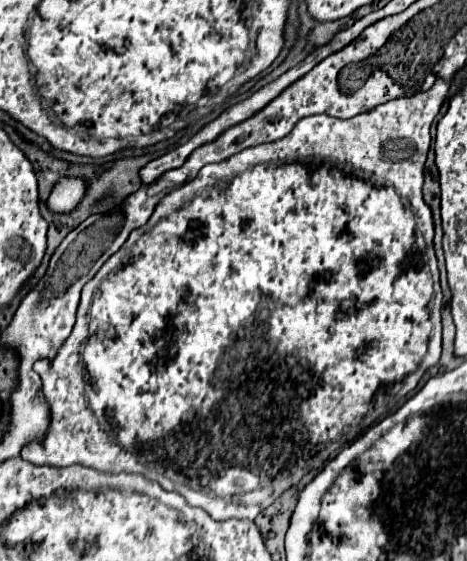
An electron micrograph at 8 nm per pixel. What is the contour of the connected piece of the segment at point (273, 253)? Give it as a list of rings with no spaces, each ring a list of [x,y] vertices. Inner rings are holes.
[[[438,79],[434,83],[434,89],[430,89],[430,91],[388,101],[368,113],[360,113],[350,119],[338,119],[338,117],[330,117],[330,115],[306,117],[306,119],[298,121],[298,125],[294,125],[294,129],[286,137],[282,137],[282,141],[256,145],[254,149],[244,149],[242,153],[236,153],[228,161],[210,163],[204,169],[200,169],[200,173],[194,181],[174,189],[174,193],[168,193],[168,197],[162,197],[162,201],[156,205],[156,213],[152,213],[150,221],[133,230],[120,251],[112,255],[104,263],[102,269],[96,273],[96,276],[84,285],[76,325],[74,325],[70,337],[64,341],[62,349],[58,349],[54,361],[38,361],[34,365],[34,369],[42,377],[44,395],[48,397],[48,401],[52,405],[50,407],[52,409],[52,425],[50,425],[44,445],[30,443],[22,449],[20,457],[30,461],[32,465],[52,465],[52,467],[84,465],[84,467],[90,467],[96,471],[106,471],[106,473],[122,473],[122,471],[142,473],[146,479],[160,483],[166,491],[180,493],[188,501],[188,505],[202,507],[216,521],[226,521],[226,519],[254,521],[258,517],[258,513],[262,513],[276,499],[280,499],[286,489],[298,485],[298,481],[314,465],[316,465],[316,469],[324,467],[324,463],[330,461],[340,447],[352,443],[360,433],[364,433],[368,427],[372,427],[380,419],[380,415],[388,413],[388,409],[398,405],[404,397],[404,393],[400,391],[404,379],[418,383],[422,379],[422,375],[438,363],[442,353],[441,310],[444,307],[444,300],[438,261],[434,243],[432,243],[434,219],[432,219],[432,209],[424,203],[422,185],[424,185],[424,165],[426,165],[430,139],[432,139],[430,127],[432,127],[434,117],[440,113],[442,103],[448,97],[448,89],[450,89],[450,85],[442,79]],[[338,147],[350,147],[348,161],[340,159],[340,151],[336,151]],[[310,157],[322,157],[322,159],[330,159],[330,161],[322,161],[322,163],[316,161],[314,171],[310,171],[304,163],[296,161],[296,159],[310,159]],[[250,159],[286,159],[286,161],[270,161],[270,165],[260,163],[260,165],[254,165],[254,169],[250,169]],[[84,341],[86,341],[86,345],[84,345],[82,359],[84,359],[84,363],[88,367],[88,375],[90,375],[90,405],[92,405],[92,409],[88,407],[88,399],[84,393],[84,365],[80,359],[80,349],[82,349]]]

